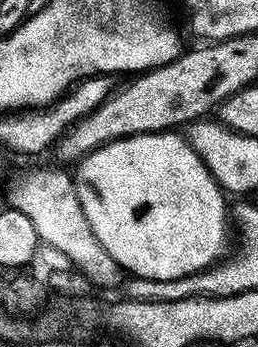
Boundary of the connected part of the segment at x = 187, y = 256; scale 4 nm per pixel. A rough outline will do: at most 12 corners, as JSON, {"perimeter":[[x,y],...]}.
{"perimeter":[[176,132],[81,158],[78,200],[121,271],[215,266],[230,206]]}

